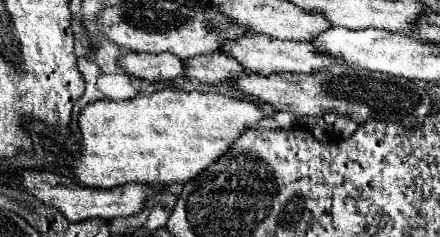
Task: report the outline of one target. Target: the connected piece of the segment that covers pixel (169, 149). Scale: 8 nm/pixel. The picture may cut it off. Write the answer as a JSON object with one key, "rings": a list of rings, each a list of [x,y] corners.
{"rings":[[[164,88],[122,102],[98,100],[80,112],[82,154],[68,162],[74,176],[86,186],[188,182],[214,164],[216,158],[262,118],[264,112],[256,102],[216,92],[202,94]]]}

